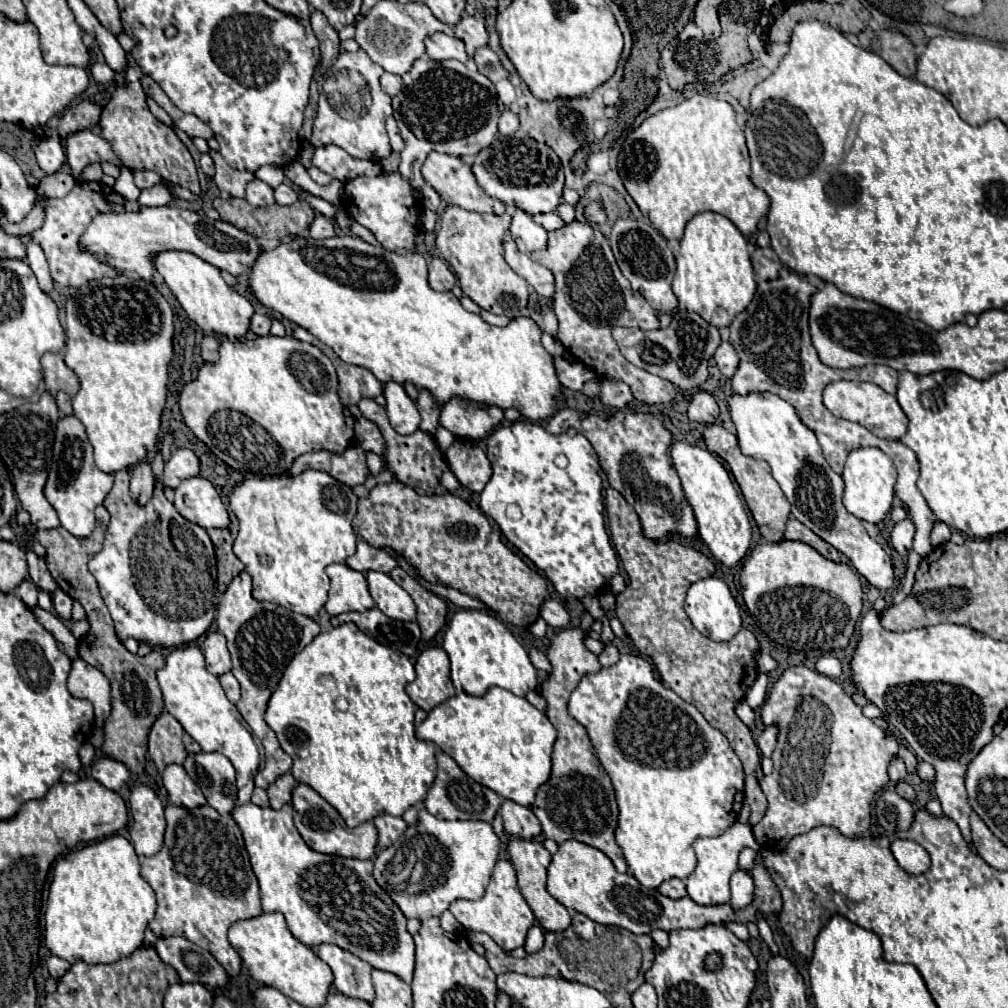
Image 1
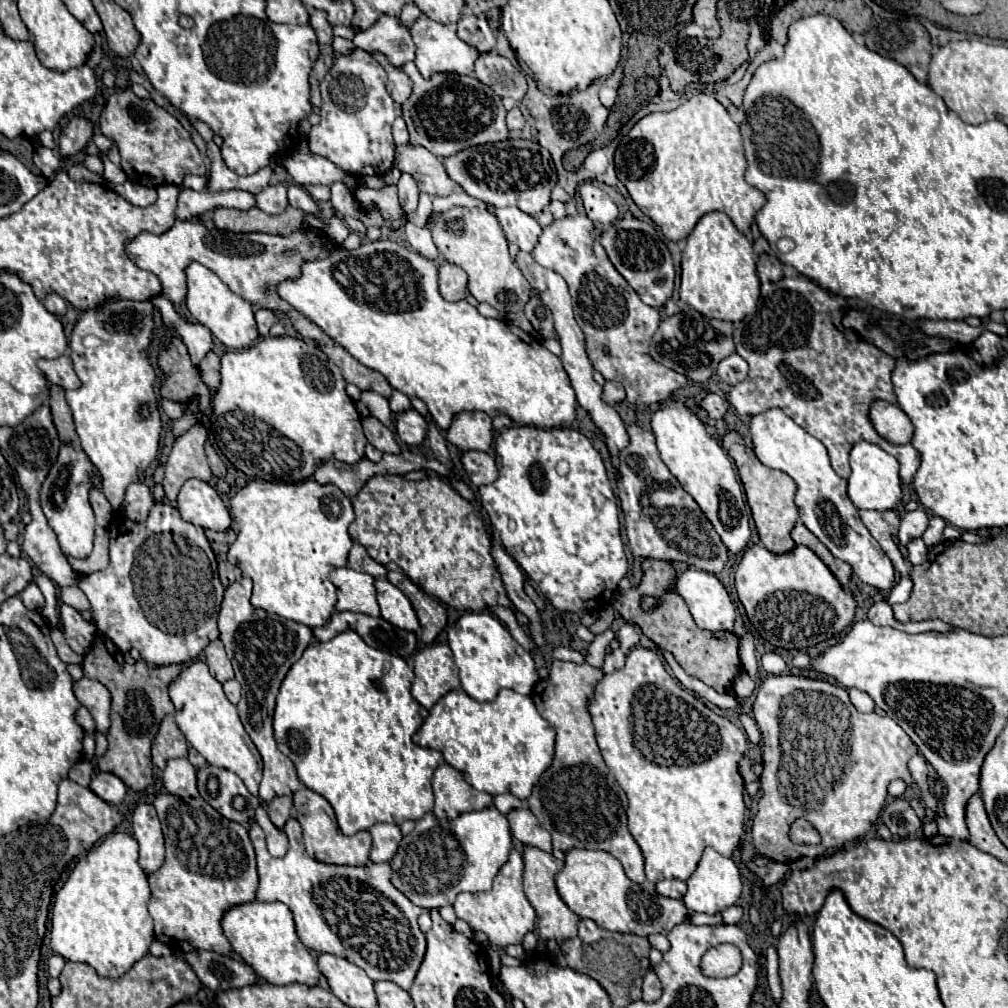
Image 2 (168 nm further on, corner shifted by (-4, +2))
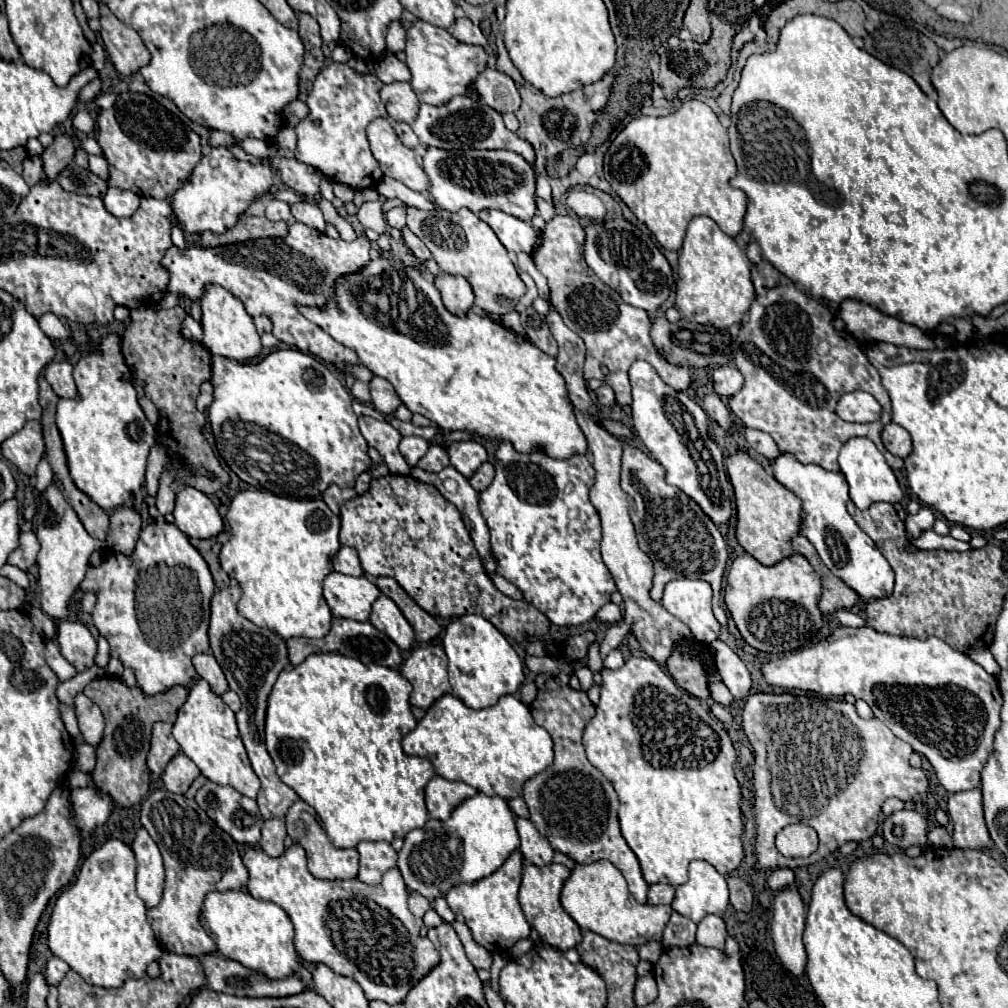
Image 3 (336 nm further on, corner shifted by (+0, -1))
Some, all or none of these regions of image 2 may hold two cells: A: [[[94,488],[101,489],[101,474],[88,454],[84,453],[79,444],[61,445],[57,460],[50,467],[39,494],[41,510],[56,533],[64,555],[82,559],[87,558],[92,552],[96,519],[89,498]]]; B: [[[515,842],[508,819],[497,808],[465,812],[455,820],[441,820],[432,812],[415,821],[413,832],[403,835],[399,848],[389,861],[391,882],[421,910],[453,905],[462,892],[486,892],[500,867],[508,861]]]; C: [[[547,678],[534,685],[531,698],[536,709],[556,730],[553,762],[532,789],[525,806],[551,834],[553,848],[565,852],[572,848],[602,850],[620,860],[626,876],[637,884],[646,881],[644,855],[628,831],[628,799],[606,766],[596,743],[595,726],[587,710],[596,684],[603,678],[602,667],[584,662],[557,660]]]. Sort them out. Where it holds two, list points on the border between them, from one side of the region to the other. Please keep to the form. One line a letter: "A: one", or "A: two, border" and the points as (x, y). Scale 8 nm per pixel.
A: one
B: one
C: one

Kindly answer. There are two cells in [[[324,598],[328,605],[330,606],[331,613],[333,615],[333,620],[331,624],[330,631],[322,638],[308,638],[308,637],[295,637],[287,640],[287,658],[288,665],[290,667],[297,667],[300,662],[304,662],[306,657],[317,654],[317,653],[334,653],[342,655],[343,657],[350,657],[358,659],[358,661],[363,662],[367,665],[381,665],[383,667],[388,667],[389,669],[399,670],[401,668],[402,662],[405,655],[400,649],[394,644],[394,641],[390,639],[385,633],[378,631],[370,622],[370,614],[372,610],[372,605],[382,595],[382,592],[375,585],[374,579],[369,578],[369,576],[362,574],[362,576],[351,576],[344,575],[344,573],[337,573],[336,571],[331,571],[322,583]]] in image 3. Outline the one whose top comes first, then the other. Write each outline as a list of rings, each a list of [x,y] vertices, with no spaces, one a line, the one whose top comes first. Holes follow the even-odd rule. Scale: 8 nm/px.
[[[331,571],[322,583],[324,598],[333,618],[369,621],[372,605],[382,595],[374,579]]]
[[[333,618],[330,631],[322,638],[295,637],[287,640],[287,658],[290,667],[297,667],[306,657],[317,653],[334,653],[358,659],[367,665],[381,665],[399,670],[405,655],[385,633],[378,631],[369,621]]]

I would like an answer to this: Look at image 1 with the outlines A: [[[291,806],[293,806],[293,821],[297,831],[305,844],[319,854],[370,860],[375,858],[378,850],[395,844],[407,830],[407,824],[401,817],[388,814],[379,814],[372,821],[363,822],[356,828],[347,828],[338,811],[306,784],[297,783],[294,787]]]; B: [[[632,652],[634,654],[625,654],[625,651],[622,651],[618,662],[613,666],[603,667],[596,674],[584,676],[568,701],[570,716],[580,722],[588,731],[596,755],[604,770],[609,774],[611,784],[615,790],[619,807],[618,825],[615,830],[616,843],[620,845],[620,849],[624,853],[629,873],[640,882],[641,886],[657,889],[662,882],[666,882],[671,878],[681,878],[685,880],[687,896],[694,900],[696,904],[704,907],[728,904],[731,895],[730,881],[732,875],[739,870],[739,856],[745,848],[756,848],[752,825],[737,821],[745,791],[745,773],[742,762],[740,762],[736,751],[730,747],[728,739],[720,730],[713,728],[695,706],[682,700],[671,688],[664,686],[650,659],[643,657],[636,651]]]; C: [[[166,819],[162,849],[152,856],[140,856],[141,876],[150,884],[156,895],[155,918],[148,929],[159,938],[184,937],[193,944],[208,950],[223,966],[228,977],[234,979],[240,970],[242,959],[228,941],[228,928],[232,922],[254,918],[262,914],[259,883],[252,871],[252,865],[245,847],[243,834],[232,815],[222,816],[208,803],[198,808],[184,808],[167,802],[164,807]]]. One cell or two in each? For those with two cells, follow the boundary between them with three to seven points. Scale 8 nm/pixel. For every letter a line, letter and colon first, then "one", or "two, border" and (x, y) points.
A: two, border (372, 821), (376, 831), (376, 847), (378, 849)
B: two, border (737, 821), (734, 821), (719, 835), (700, 836), (692, 844), (696, 864), (685, 879)
C: one

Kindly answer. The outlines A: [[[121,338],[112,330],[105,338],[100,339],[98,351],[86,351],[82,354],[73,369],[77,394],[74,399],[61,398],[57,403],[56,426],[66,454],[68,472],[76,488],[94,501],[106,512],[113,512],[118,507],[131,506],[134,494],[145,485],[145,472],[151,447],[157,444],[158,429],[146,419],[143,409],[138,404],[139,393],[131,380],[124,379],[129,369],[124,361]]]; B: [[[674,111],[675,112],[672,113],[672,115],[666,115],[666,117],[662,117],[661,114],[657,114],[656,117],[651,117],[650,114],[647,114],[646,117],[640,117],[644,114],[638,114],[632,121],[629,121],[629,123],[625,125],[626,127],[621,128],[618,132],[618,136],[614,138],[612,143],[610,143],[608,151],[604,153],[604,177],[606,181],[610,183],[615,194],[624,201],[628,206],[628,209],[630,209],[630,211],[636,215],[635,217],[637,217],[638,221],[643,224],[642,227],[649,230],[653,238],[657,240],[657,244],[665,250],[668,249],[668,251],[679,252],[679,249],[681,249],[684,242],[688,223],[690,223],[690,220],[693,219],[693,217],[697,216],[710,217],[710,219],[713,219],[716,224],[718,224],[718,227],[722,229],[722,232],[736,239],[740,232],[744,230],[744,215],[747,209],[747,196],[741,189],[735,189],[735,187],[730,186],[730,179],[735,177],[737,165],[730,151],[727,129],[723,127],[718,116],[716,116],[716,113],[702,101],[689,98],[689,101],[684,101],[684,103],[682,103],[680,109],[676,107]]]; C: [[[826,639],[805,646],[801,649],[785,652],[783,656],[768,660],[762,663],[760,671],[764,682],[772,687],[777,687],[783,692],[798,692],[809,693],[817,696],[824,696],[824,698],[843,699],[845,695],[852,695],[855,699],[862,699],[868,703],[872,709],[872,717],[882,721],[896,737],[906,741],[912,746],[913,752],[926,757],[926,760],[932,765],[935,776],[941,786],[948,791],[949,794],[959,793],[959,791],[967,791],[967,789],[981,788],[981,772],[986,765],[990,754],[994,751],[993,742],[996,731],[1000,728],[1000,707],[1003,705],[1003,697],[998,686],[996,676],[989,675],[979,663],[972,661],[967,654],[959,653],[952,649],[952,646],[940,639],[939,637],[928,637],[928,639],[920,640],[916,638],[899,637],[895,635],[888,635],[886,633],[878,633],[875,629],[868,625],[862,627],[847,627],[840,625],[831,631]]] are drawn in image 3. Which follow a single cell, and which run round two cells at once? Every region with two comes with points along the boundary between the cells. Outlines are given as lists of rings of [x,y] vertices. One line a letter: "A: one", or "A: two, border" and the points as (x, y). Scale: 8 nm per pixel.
A: one
B: one
C: one

